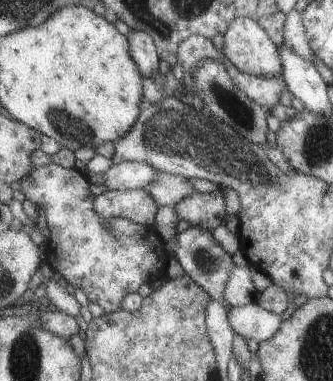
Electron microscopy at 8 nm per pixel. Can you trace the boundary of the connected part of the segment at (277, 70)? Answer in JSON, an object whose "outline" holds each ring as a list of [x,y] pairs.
{"outline":[[[236,17],[224,33],[223,51],[240,71],[250,75],[281,75],[282,60],[269,32],[250,17]]]}

